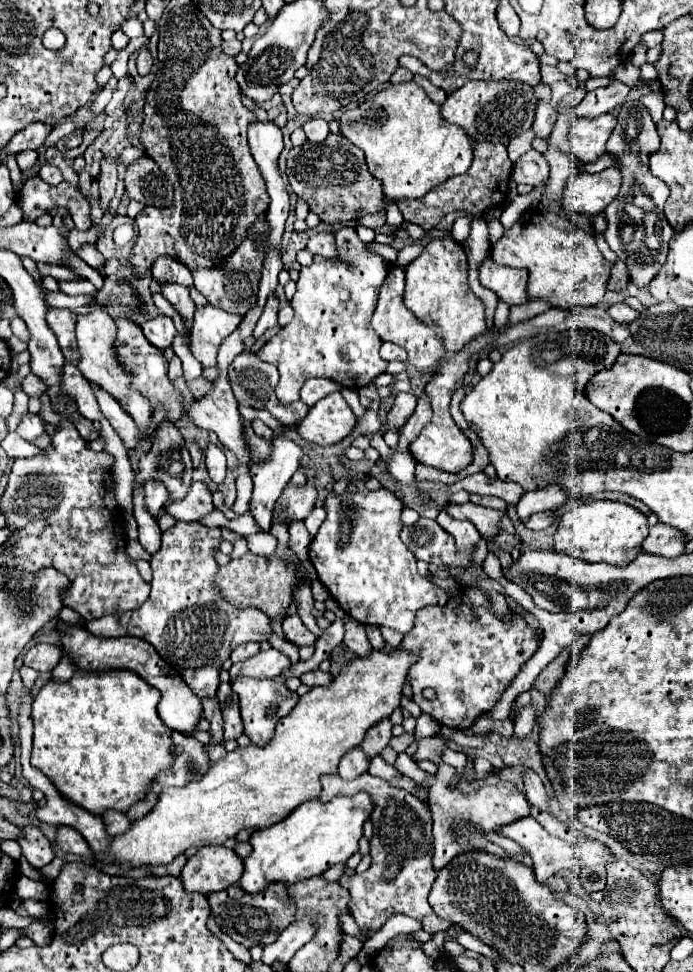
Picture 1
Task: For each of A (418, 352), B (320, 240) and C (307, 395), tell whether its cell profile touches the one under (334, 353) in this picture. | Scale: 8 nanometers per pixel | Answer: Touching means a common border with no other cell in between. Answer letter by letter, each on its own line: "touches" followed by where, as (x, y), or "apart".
A: touches (374, 307)
B: touches (336, 248)
C: touches (318, 377)

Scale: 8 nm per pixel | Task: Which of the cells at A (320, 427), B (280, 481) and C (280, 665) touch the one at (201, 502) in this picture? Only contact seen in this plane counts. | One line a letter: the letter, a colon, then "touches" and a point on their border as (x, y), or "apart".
A: apart
B: apart
C: apart

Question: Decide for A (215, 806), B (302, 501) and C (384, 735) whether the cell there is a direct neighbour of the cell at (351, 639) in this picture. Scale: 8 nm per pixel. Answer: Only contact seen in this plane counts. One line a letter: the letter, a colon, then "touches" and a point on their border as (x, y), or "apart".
A: touches (364, 656)
B: apart
C: apart

